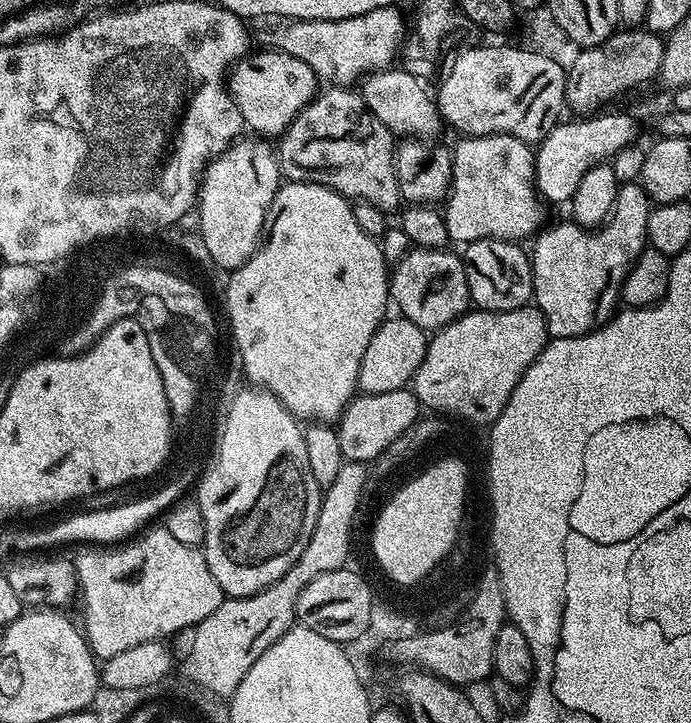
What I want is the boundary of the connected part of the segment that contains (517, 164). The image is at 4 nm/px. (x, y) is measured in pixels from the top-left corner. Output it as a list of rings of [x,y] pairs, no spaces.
[[[490,134],[489,136],[469,136],[460,138],[457,144],[452,148],[452,186],[448,189],[446,199],[442,204],[446,230],[448,231],[449,241],[456,242],[460,240],[461,245],[472,243],[473,240],[510,240],[513,242],[524,242],[524,239],[535,237],[537,233],[545,227],[544,208],[545,201],[539,192],[536,191],[536,157],[534,155],[533,145],[522,142],[510,134]]]

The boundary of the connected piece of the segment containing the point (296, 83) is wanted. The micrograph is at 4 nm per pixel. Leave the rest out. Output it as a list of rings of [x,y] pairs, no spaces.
[[[275,50],[263,51],[253,51],[237,60],[226,77],[226,83],[234,106],[238,106],[238,112],[242,114],[245,129],[260,138],[279,138],[290,122],[294,122],[300,111],[318,95],[318,81],[314,70],[310,70],[302,58]]]

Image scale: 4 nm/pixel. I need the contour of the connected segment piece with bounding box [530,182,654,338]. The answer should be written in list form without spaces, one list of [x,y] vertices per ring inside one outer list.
[[[638,182],[621,183],[617,190],[617,198],[613,204],[612,212],[607,220],[596,228],[584,228],[580,224],[567,222],[545,227],[535,237],[536,245],[530,248],[532,262],[532,300],[535,307],[546,318],[549,337],[574,338],[585,336],[594,330],[603,328],[618,311],[620,300],[620,287],[626,274],[634,266],[634,262],[644,253],[648,242],[646,234],[646,218],[653,208],[648,199],[646,190]]]

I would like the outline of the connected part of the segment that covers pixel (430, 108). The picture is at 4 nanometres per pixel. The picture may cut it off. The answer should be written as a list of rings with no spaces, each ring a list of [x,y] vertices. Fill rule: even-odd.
[[[391,67],[363,77],[360,93],[375,117],[390,129],[393,135],[404,138],[432,138],[442,128],[440,112],[435,99],[427,94],[421,79],[410,75],[403,68]]]

